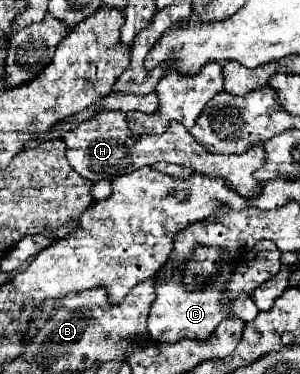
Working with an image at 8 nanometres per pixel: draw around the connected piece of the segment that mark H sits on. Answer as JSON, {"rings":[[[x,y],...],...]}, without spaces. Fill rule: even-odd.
{"rings":[[[97,111],[91,119],[79,123],[75,129],[67,131],[63,137],[67,145],[67,161],[69,165],[85,179],[101,181],[109,179],[113,181],[119,175],[137,171],[145,165],[153,165],[157,161],[175,163],[193,169],[193,173],[203,173],[207,177],[219,177],[235,189],[241,197],[257,197],[263,189],[263,183],[253,177],[253,173],[262,167],[265,159],[265,151],[262,146],[251,147],[247,153],[241,155],[215,155],[203,149],[191,133],[179,125],[171,123],[161,135],[143,135],[139,139],[129,137],[129,127],[125,123],[125,113],[119,111]]]}

